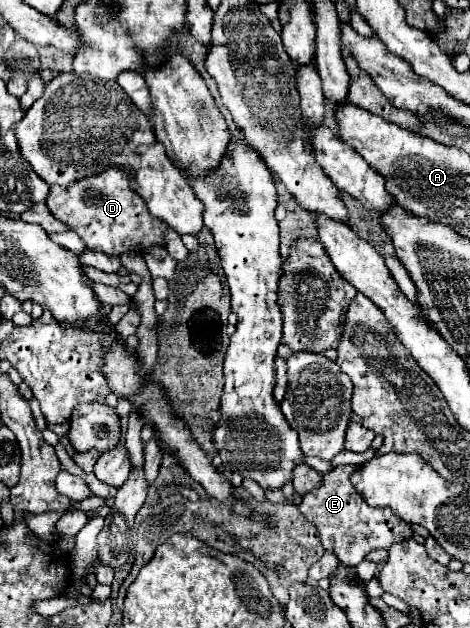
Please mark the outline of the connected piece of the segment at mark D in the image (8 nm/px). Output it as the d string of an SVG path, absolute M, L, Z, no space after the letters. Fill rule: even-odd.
M113 167L103 173L91 175L89 183L85 183L85 179L81 179L77 183L71 183L69 187L51 187L47 207L57 219L65 221L85 241L85 245L91 251L99 251L105 255L123 255L127 251L147 251L153 245L165 247L165 233L169 231L169 225L165 225L159 219L153 219L149 215L145 199L141 199L141 195L135 193L129 183L131 183L129 173Z

